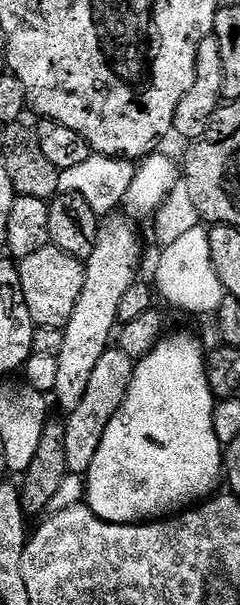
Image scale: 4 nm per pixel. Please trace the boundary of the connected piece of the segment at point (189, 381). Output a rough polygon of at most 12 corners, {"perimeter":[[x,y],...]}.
{"perimeter":[[206,350],[135,363],[86,505],[147,524],[221,485]]}

